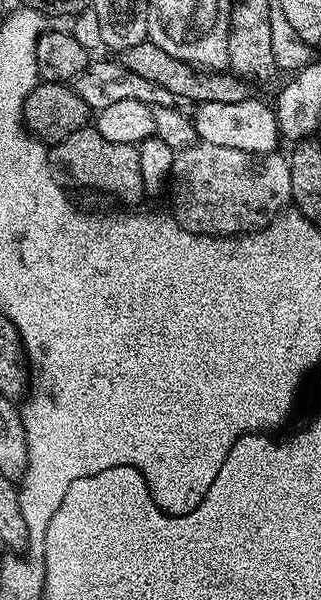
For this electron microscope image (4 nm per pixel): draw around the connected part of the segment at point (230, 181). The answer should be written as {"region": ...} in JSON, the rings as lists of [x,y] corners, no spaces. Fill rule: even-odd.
{"region":[[[202,142],[176,151],[169,179],[173,219],[198,236],[241,236],[270,224],[292,203],[291,161],[286,155],[279,155],[278,151],[260,154]]]}

